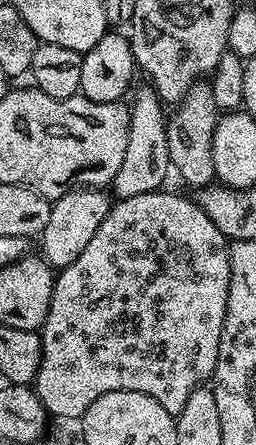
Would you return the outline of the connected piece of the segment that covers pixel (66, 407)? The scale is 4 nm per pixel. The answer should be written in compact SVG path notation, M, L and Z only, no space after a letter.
M159 190L136 197L115 199L108 210L108 218L100 222L96 235L84 246L80 258L72 262L72 266L61 269L55 275L52 302L48 306L46 321L42 323L40 335L42 337L42 357L40 370L36 374L32 385L34 393L40 398L47 413L51 417L59 416L62 420L77 421L86 413L88 406L96 402L98 396L103 396L116 390L128 390L148 394L148 398L156 398L168 414L177 418L180 410L184 410L184 402L188 402L188 394L192 390L203 387L213 377L216 370L216 358L220 354L220 334L224 330L224 314L228 310L228 282L230 281L230 244L220 230L216 230L212 218L200 210L195 199L177 196L174 192Z

